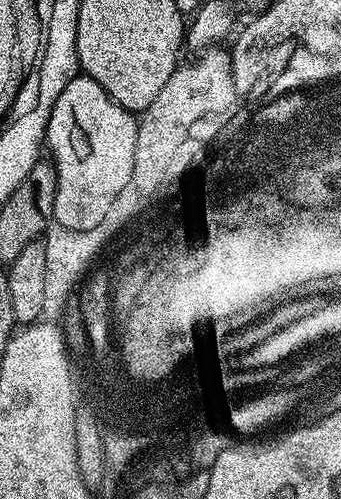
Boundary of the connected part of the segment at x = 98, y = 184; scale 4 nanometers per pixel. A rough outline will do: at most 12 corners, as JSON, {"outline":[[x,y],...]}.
{"outline":[[90,77],[54,100],[52,217],[101,223],[132,179],[137,115]]}

